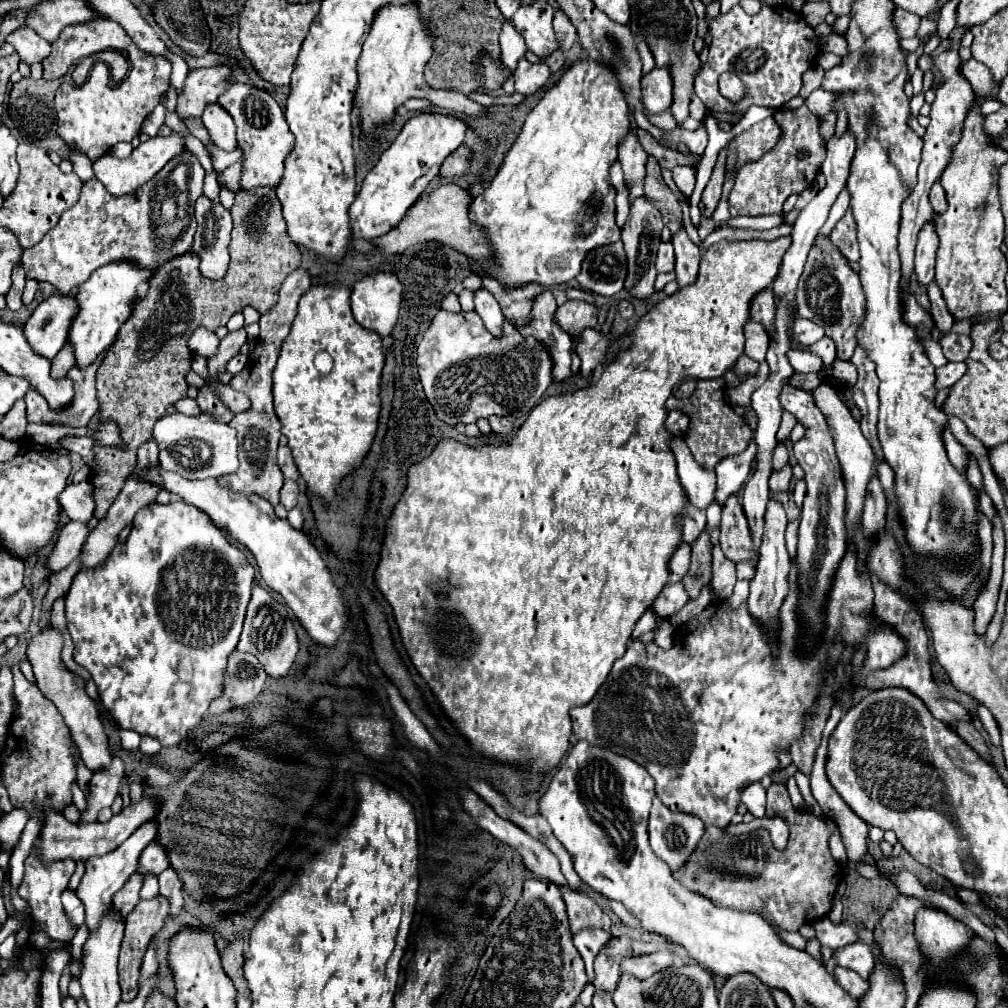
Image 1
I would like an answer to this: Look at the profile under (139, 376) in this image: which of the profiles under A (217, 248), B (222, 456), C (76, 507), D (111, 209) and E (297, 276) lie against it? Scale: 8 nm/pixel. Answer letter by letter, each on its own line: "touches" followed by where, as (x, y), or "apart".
A: touches (228, 255)
B: touches (155, 423)
C: touches (93, 495)
D: touches (173, 257)
E: touches (279, 289)

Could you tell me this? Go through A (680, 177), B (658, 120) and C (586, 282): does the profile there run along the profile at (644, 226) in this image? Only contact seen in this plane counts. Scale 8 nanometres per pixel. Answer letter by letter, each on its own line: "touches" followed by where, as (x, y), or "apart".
A: apart
B: apart
C: touches (626, 262)

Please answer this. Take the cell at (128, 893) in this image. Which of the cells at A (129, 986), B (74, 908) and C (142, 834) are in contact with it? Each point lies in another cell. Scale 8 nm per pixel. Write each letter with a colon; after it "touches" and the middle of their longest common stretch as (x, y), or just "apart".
A: touches (132, 910)
B: apart
C: touches (120, 888)

